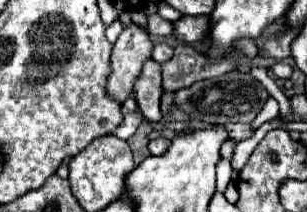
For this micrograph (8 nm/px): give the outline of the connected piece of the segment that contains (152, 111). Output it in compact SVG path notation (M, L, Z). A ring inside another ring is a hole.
M146 61L140 77L136 79L136 103L140 113L148 121L160 121L162 111L160 111L160 97L162 97L162 71L160 63L156 61Z

